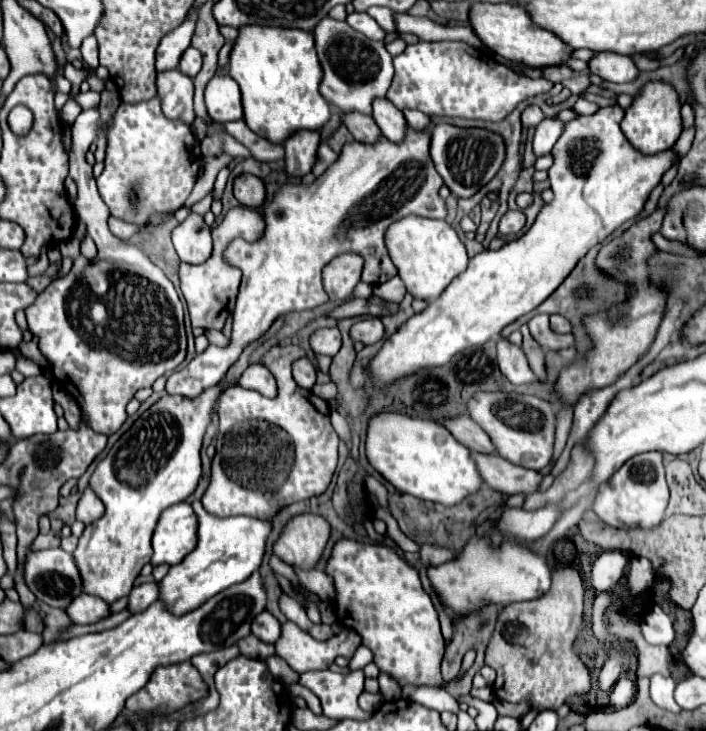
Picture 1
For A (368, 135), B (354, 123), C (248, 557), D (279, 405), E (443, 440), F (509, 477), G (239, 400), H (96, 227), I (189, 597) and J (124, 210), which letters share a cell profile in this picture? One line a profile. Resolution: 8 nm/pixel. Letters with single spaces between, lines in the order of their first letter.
A B
C I
D G
E
F
H
J

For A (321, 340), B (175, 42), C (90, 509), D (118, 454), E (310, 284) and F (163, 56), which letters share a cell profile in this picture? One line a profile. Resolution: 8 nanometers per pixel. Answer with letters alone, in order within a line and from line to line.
A
B F
C
D
E

